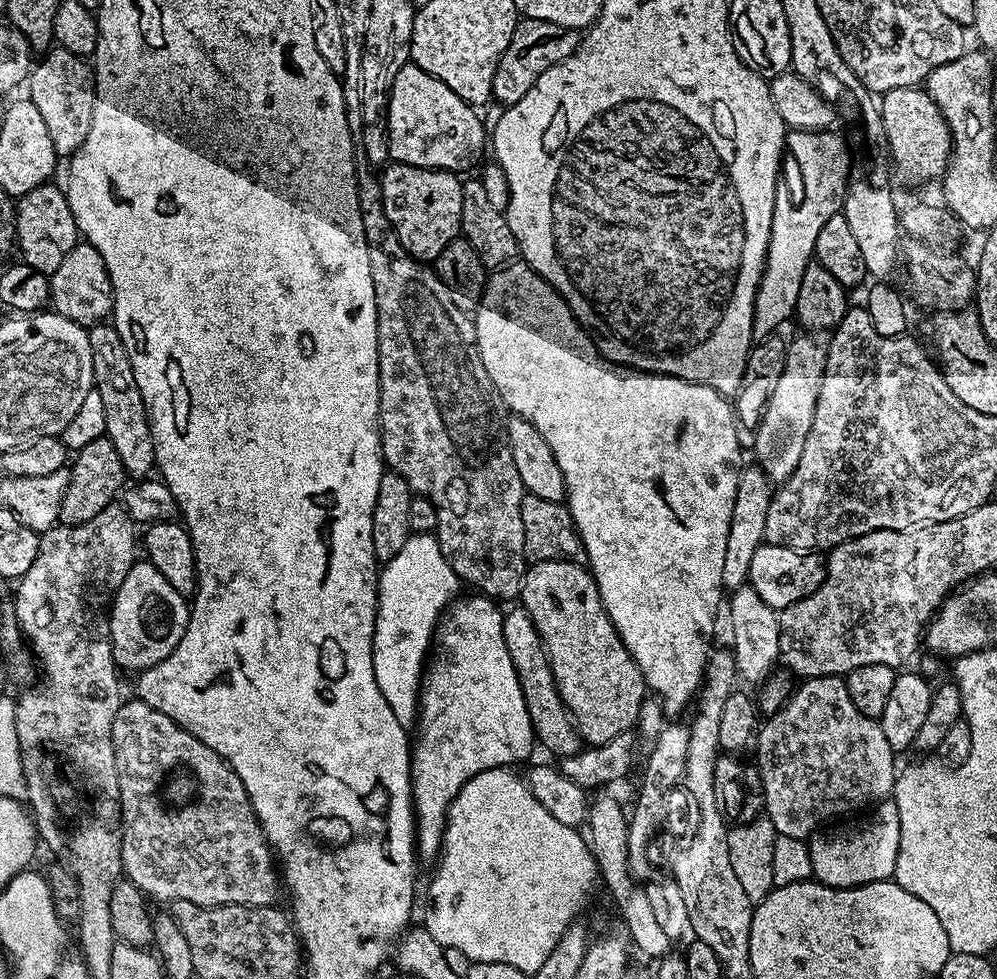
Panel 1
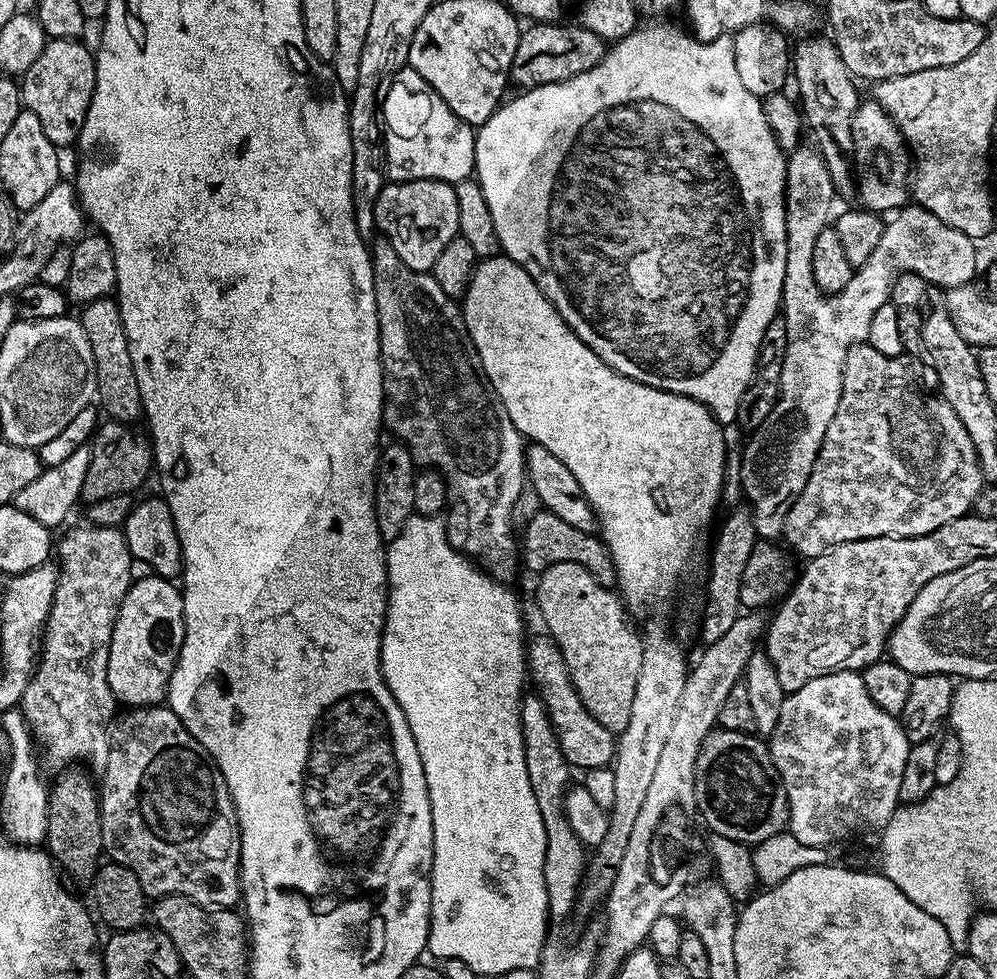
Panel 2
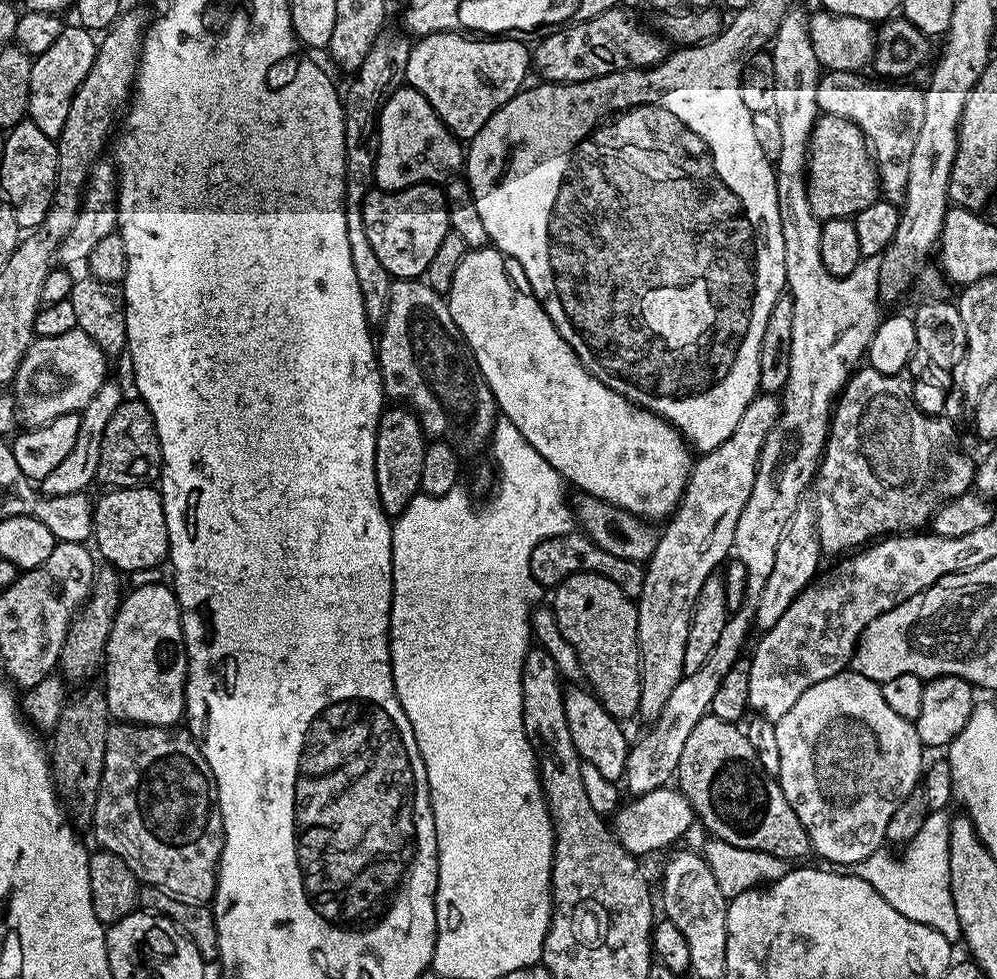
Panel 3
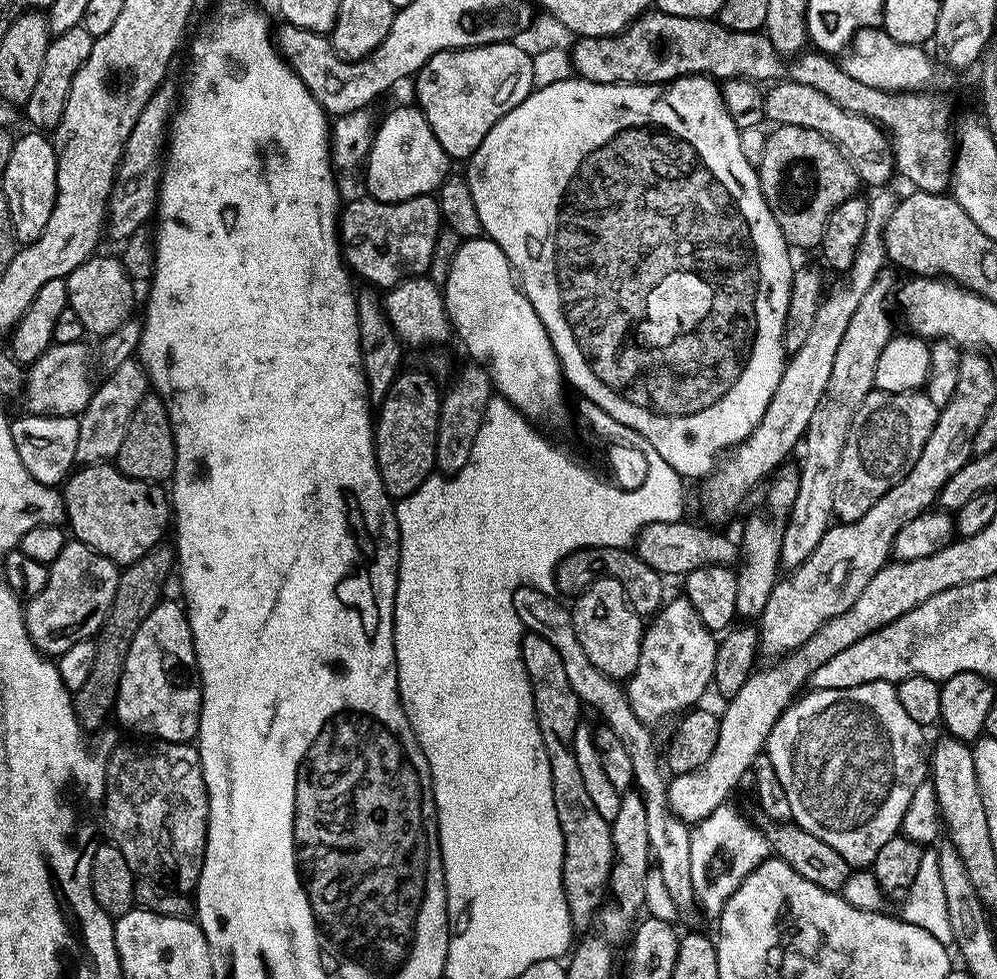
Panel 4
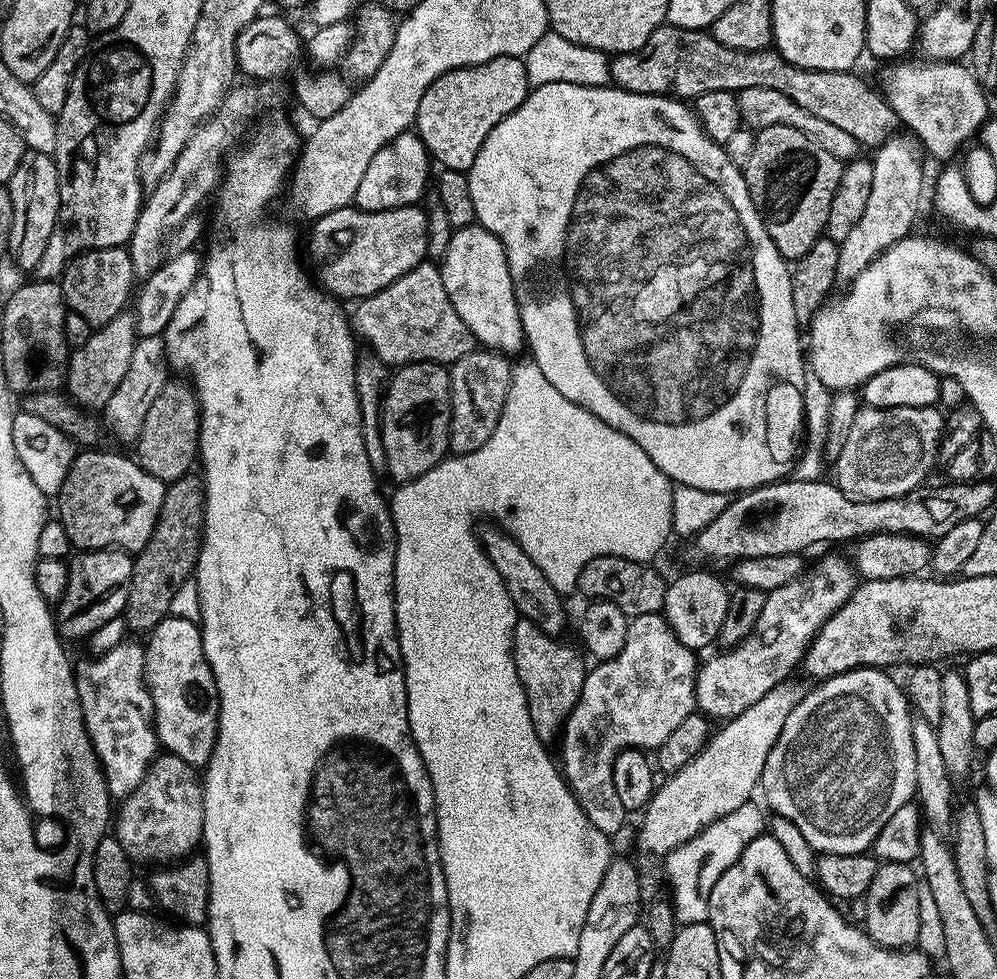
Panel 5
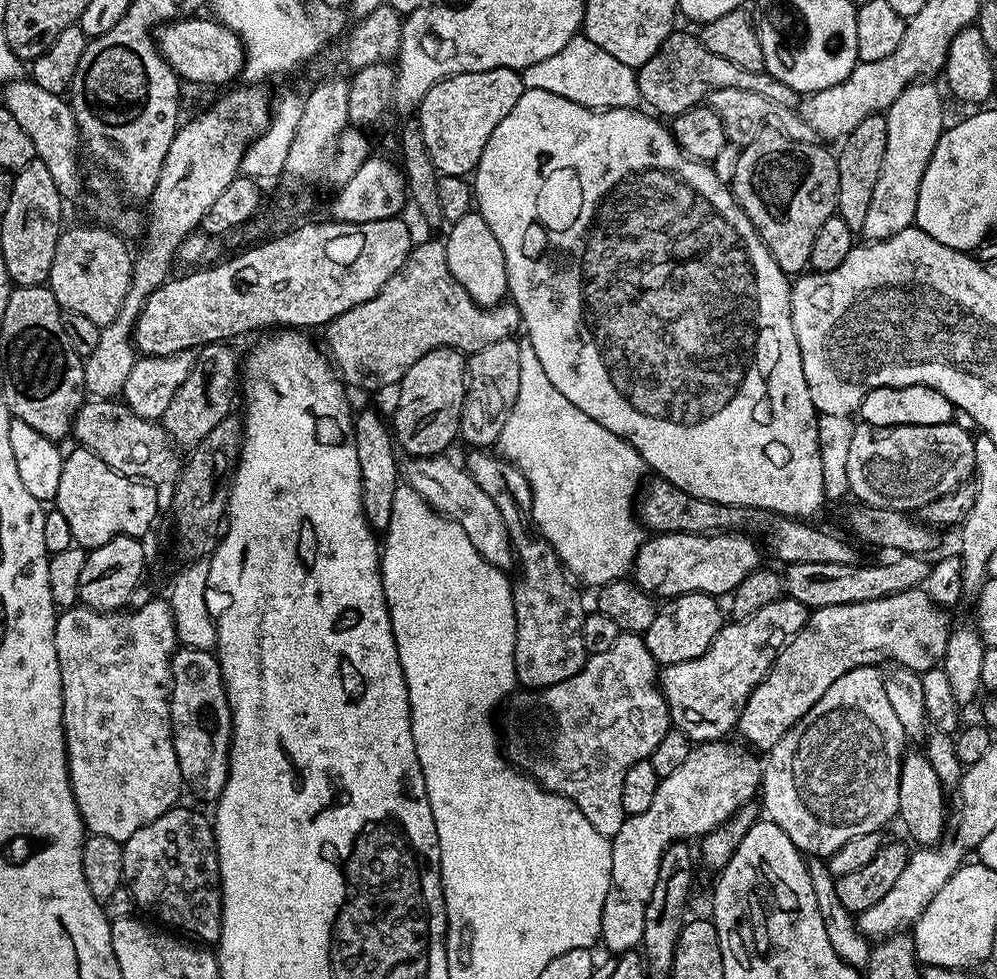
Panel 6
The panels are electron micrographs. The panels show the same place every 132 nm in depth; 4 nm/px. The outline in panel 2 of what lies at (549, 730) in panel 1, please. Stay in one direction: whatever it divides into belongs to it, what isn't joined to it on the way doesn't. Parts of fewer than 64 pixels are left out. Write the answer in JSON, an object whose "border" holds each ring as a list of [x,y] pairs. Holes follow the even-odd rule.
{"border":[[[541,634],[527,641],[526,672],[535,695],[542,698],[548,711],[550,722],[556,731],[558,746],[562,746],[562,754],[566,754],[566,762],[576,770],[590,768],[606,768],[616,756],[617,737],[586,706],[582,706],[582,698],[578,698],[578,690],[574,690],[574,682],[570,678],[570,670],[566,670],[566,658],[562,658],[562,650],[554,642],[554,638]]]}

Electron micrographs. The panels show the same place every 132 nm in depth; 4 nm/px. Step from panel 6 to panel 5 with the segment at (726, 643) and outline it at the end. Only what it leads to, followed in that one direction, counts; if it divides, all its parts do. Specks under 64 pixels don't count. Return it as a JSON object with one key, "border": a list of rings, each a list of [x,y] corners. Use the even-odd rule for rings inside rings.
{"border":[[[847,555],[824,556],[816,565],[809,567],[794,582],[786,582],[786,586],[778,586],[778,590],[767,593],[764,597],[762,614],[758,614],[758,622],[754,630],[733,648],[717,651],[717,656],[712,656],[708,661],[701,663],[696,669],[696,707],[703,715],[716,722],[733,720],[742,710],[754,706],[758,698],[770,694],[774,686],[785,683],[788,676],[795,668],[801,667],[804,655],[808,653],[808,647],[812,645],[812,639],[818,634],[818,630],[836,611],[845,604],[854,594],[858,577],[852,561]]]}

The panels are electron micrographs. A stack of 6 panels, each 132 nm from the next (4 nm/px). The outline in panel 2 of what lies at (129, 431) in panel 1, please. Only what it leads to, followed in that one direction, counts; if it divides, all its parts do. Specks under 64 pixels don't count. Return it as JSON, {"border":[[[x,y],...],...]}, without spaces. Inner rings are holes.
{"border":[[[103,296],[94,302],[83,305],[79,309],[78,319],[82,330],[86,334],[86,342],[90,342],[90,354],[94,354],[96,363],[96,394],[99,403],[104,403],[107,415],[113,420],[121,420],[124,424],[135,425],[136,419],[141,419],[144,403],[138,390],[138,378],[134,374],[134,362],[130,358],[130,346],[126,338],[126,330],[122,322],[122,310],[119,303],[112,296]]]}

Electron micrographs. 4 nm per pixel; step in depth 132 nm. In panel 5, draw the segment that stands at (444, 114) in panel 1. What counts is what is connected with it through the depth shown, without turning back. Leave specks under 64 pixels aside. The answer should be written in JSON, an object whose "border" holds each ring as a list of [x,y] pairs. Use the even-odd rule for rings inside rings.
{"border":[[[412,130],[398,134],[398,138],[382,146],[382,150],[378,150],[374,158],[370,158],[370,166],[366,166],[366,174],[358,186],[358,194],[354,201],[355,207],[364,212],[377,212],[387,208],[419,205],[430,188],[428,171],[431,168],[434,168],[433,161],[428,155],[427,146],[420,140],[419,135]]]}

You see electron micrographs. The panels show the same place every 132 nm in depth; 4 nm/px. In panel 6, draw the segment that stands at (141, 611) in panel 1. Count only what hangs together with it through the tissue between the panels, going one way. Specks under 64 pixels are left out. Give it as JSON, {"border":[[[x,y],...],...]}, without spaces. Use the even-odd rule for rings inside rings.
{"border":[[[177,647],[172,655],[172,741],[178,758],[180,779],[200,800],[219,800],[228,777],[228,756],[232,752],[232,711],[220,673],[220,662],[212,652]]]}

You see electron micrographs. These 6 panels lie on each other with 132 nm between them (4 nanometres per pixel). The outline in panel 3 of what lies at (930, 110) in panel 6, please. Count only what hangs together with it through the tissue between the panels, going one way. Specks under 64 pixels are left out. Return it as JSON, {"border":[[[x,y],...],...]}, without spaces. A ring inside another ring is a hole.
{"border":[[[757,394],[750,406],[746,406],[730,438],[693,463],[684,496],[663,525],[664,532],[662,528],[654,554],[646,561],[642,594],[636,606],[640,647],[639,715],[645,716],[645,721],[658,718],[666,706],[666,698],[670,698],[674,686],[678,686],[686,674],[686,638],[690,634],[698,594],[706,578],[714,575],[734,549],[734,530],[738,530],[738,518],[742,518],[750,490],[754,490],[754,474],[762,446],[780,416],[781,407],[775,395]]]}

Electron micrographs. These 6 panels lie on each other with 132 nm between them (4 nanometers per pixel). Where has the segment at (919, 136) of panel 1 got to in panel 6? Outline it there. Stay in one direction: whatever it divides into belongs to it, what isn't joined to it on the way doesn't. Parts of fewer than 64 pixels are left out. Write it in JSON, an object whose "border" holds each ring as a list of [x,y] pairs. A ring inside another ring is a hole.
{"border":[[[764,134],[753,144],[743,145],[738,166],[734,166],[734,178],[730,181],[732,197],[746,218],[750,218],[781,270],[800,274],[810,265],[810,249],[814,247],[818,229],[836,211],[836,156],[819,148],[816,142],[807,144],[794,142],[788,136],[768,135],[772,136]]]}

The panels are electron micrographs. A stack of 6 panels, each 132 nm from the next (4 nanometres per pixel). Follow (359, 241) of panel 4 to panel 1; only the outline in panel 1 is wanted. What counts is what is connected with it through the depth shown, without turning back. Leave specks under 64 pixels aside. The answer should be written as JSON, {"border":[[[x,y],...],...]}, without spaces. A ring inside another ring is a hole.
{"border":[[[395,162],[389,163],[379,173],[379,177],[382,186],[382,206],[386,210],[386,218],[390,218],[390,226],[394,226],[394,234],[398,234],[398,242],[402,242],[404,249],[415,260],[435,262],[438,254],[442,254],[442,250],[446,250],[446,246],[450,246],[450,242],[461,235],[461,177],[454,172],[443,172],[440,168],[419,168]]]}

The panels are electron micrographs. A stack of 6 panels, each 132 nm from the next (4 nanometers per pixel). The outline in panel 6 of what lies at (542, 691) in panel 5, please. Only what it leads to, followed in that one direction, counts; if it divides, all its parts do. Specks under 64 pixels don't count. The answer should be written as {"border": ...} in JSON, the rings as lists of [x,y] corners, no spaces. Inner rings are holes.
{"border":[[[472,450],[469,451],[466,467],[468,473],[490,494],[490,499],[494,501],[494,506],[498,506],[498,511],[502,513],[502,518],[506,522],[506,530],[512,539],[512,549],[516,552],[516,564],[520,568],[520,577],[515,577],[512,585],[512,597],[514,598],[514,639],[512,641],[512,666],[514,676],[525,689],[549,688],[566,678],[574,678],[578,670],[582,670],[586,659],[584,643],[582,642],[582,622],[586,615],[584,600],[580,597],[578,589],[572,585],[572,580],[568,577],[568,572],[564,569],[564,564],[560,561],[558,553],[552,549],[552,544],[548,540],[543,540],[536,533],[536,528],[532,525],[532,487],[528,484],[528,477],[524,476],[512,465],[511,460],[505,460],[503,456],[492,450]]]}

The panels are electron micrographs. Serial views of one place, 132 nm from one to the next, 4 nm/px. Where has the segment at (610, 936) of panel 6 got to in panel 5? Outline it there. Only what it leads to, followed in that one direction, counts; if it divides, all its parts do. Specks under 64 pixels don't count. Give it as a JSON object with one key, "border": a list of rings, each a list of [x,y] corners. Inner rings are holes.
{"border":[[[785,682],[774,686],[770,694],[765,694],[754,702],[754,706],[749,706],[747,710],[742,710],[733,720],[723,721],[720,728],[711,733],[707,744],[702,751],[694,757],[682,770],[671,773],[668,780],[657,787],[652,801],[642,813],[644,821],[640,824],[640,833],[636,836],[636,844],[644,852],[653,852],[660,858],[667,857],[669,852],[673,852],[678,846],[682,846],[690,838],[694,838],[706,826],[710,826],[718,818],[730,814],[730,810],[738,810],[738,806],[749,803],[753,799],[752,791],[760,788],[760,775],[764,772],[766,758],[770,758],[770,750],[774,750],[774,742],[778,742],[778,734],[782,734],[782,726],[786,726],[786,718],[790,718],[790,710],[802,702],[806,691],[805,685]]]}

